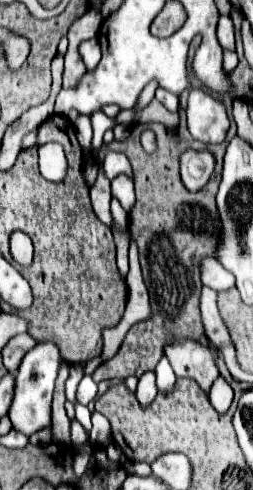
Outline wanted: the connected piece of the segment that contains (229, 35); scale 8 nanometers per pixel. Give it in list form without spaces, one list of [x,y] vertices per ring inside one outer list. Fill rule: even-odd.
[[[220,16],[216,36],[218,36],[218,42],[220,42],[222,48],[234,50],[234,28],[232,28],[232,20],[230,20],[230,16]]]

